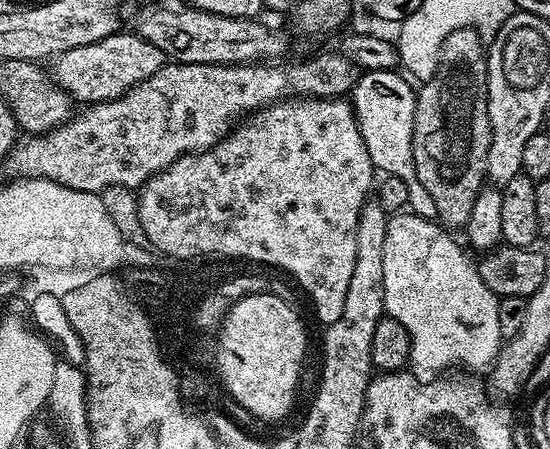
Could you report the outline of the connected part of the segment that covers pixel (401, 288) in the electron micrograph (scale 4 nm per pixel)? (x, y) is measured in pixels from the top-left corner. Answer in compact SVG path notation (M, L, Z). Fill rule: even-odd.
M411 211L391 214L386 227L386 252L382 254L384 311L406 327L410 335L408 360L411 368L420 375L440 375L451 365L461 365L464 371L487 370L495 362L502 344L498 327L500 298L482 283L477 262L471 261L464 254L465 246L460 246L451 236L455 237L445 226L427 221Z

